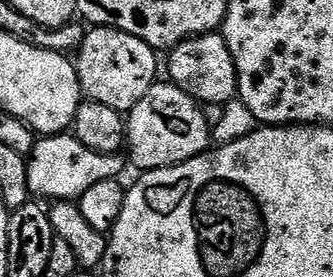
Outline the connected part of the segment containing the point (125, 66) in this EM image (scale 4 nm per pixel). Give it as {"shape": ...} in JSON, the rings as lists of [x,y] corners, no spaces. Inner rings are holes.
{"shape":[[[95,26],[84,35],[83,45],[77,49],[77,67],[79,69],[79,81],[83,87],[83,95],[86,99],[96,100],[105,106],[113,106],[113,110],[121,113],[128,113],[133,106],[137,106],[137,102],[141,102],[141,98],[145,98],[145,94],[149,94],[149,90],[157,82],[155,76],[161,72],[161,60],[158,60],[156,49],[148,46],[141,38],[137,38],[133,34],[125,34],[116,28],[105,28]]]}

